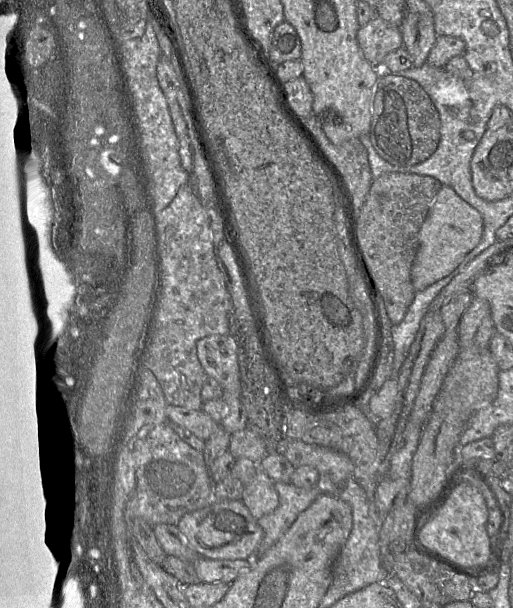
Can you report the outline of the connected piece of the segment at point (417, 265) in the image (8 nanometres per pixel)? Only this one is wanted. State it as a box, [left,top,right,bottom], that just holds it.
[411,185,483,291]

